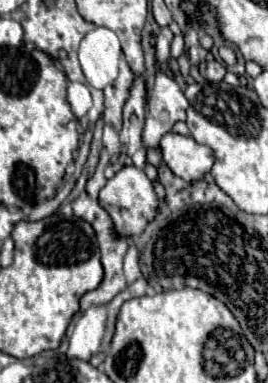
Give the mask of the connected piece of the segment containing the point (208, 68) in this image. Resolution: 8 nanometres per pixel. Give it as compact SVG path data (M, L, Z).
M215 59L213 61L207 61L207 63L201 63L199 71L201 71L201 75L207 81L215 81L215 83L225 77L225 65L219 63L219 61L215 61Z

